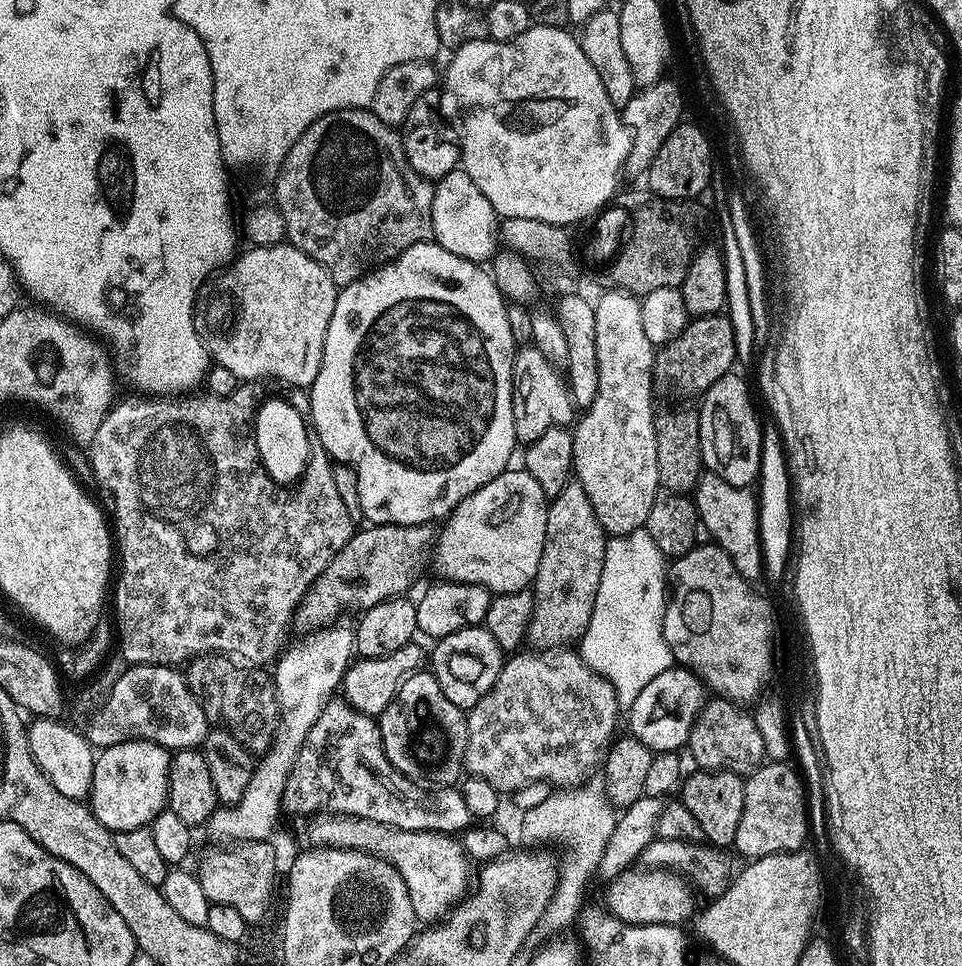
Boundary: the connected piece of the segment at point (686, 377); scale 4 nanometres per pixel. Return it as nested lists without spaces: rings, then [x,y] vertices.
[[[727,314],[715,316],[698,316],[689,319],[688,325],[678,338],[663,345],[658,352],[658,364],[664,367],[664,372],[676,384],[696,394],[703,393],[705,388],[714,386],[718,378],[729,375],[732,366],[737,363],[734,329]]]

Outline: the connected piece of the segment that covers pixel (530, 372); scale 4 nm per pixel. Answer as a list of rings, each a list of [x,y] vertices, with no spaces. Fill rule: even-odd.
[[[524,346],[516,353],[512,364],[512,409],[514,410],[514,430],[521,445],[533,444],[546,430],[568,426],[573,423],[574,405],[568,393],[568,385],[553,361],[535,346]]]

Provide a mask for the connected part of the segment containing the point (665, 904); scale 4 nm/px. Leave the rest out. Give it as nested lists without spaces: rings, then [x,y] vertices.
[[[629,870],[611,877],[607,881],[608,893],[604,900],[611,915],[623,924],[670,924],[683,925],[683,920],[691,921],[697,911],[692,901],[694,892],[678,876],[664,870]]]

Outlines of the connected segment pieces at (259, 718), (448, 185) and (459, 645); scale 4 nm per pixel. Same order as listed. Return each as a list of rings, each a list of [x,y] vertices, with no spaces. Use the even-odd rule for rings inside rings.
[[[219,654],[198,656],[186,668],[188,685],[203,706],[209,725],[229,732],[244,751],[253,754],[266,753],[280,727],[276,681],[264,672],[267,671],[256,666],[241,666]]]
[[[456,167],[450,174],[446,174],[440,180],[435,181],[432,189],[432,234],[435,243],[440,244],[446,250],[450,250],[450,254],[458,254],[458,258],[484,262],[488,256],[488,247],[492,244],[492,234],[494,238],[497,228],[496,211],[490,206],[490,202],[486,202],[482,190],[478,190],[478,186],[474,186],[470,174],[466,174],[463,167]]]
[[[483,626],[458,630],[449,636],[439,637],[435,644],[436,649],[430,652],[430,671],[436,677],[438,686],[442,686],[442,694],[446,694],[446,698],[450,698],[454,706],[472,709],[494,686],[504,665],[505,653]]]

